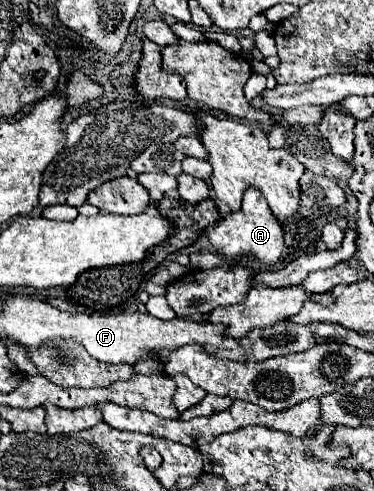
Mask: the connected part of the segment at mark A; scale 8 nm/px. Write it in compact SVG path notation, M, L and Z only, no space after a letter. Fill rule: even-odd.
M247 190L243 196L243 206L237 212L231 212L221 218L211 230L209 230L209 242L213 244L215 252L229 260L249 258L263 266L275 266L283 252L283 230L281 224L271 214L267 200L259 190Z

